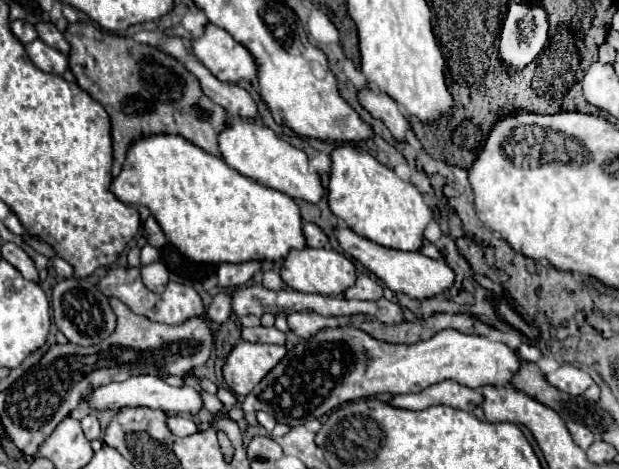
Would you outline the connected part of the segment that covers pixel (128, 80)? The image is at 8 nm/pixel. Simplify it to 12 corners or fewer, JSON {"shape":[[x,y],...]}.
{"shape":[[71,23],[69,67],[111,117],[113,177],[141,137],[221,155],[229,117],[181,61]]}

